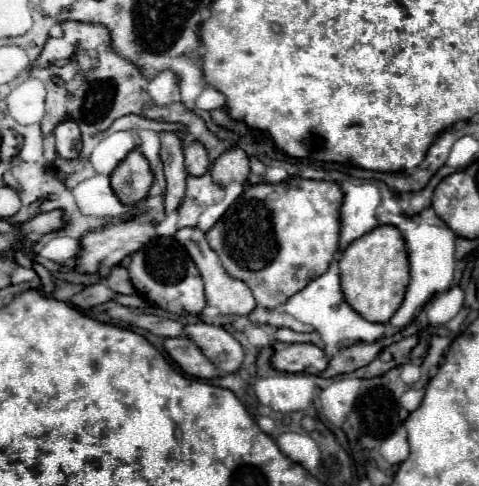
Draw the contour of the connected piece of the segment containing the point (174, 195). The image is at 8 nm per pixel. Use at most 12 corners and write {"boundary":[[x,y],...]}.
{"boundary":[[160,132],[166,174],[166,212],[180,206],[186,190],[182,140]]}

